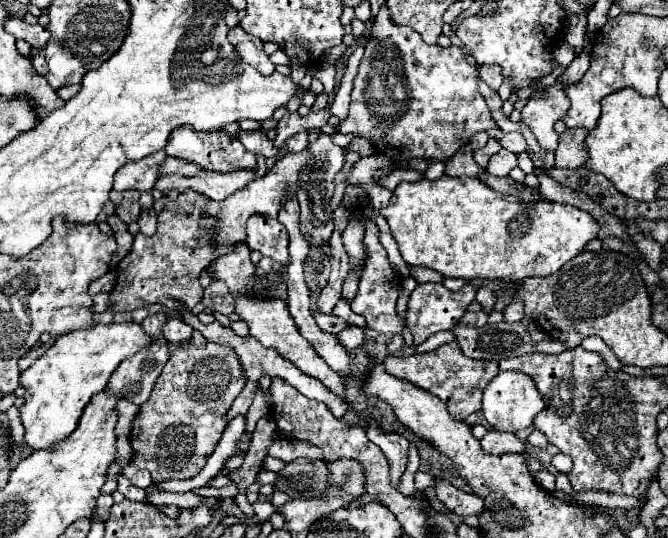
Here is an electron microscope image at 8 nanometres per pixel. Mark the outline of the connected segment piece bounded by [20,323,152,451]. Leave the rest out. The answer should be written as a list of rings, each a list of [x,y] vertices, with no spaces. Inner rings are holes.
[[[140,323],[94,325],[92,329],[62,335],[44,355],[20,373],[20,385],[26,389],[24,405],[20,407],[20,419],[26,429],[24,441],[36,451],[52,451],[56,443],[64,441],[76,429],[84,407],[92,395],[104,391],[122,359],[134,355],[150,341]]]

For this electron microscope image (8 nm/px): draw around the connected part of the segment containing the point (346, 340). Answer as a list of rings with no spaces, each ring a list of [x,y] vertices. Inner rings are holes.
[[[350,325],[348,329],[344,329],[344,331],[340,333],[340,339],[342,339],[342,343],[344,343],[348,349],[354,349],[354,347],[358,347],[358,345],[364,341],[364,333],[362,333],[360,327]]]

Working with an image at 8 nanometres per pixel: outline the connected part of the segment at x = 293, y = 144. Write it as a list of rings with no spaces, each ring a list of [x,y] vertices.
[[[300,131],[288,139],[288,149],[290,153],[298,153],[308,145],[308,131]]]

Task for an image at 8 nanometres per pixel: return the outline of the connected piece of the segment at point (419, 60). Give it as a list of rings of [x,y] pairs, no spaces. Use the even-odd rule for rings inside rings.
[[[384,5],[374,19],[372,37],[366,43],[366,53],[362,57],[358,75],[354,79],[350,115],[342,123],[342,133],[356,133],[360,137],[372,139],[376,149],[394,161],[394,165],[406,167],[410,157],[446,161],[458,151],[470,137],[478,131],[488,131],[496,127],[484,97],[478,91],[478,67],[470,65],[460,47],[440,47],[428,45],[410,27],[400,27],[390,21],[388,7]]]

